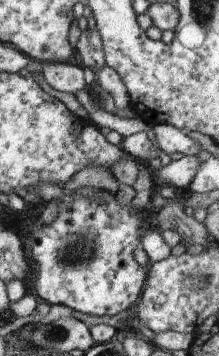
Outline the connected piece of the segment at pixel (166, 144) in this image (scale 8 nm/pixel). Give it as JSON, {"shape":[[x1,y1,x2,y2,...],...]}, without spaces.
{"shape":[[160,123,152,126,156,135,157,146,167,154,182,152,188,156,197,156,202,149,197,141,186,135,186,131,173,124]]}

